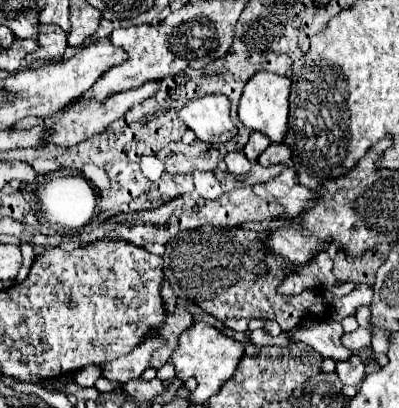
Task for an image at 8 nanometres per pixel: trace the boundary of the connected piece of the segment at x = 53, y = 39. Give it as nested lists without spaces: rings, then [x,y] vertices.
[[[54,24],[40,26],[38,34],[38,50],[28,54],[28,64],[34,60],[62,60],[66,50],[66,32],[62,32]]]

